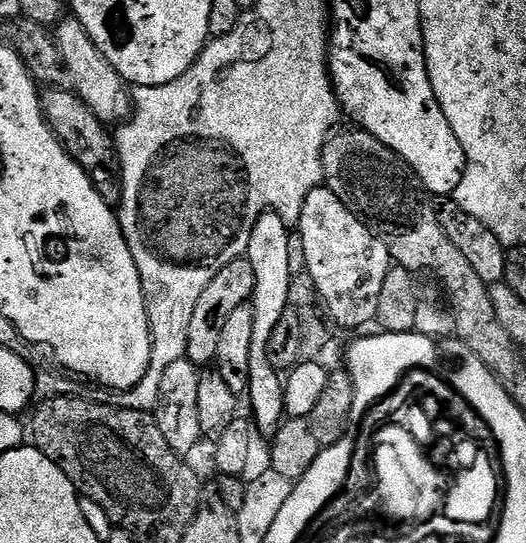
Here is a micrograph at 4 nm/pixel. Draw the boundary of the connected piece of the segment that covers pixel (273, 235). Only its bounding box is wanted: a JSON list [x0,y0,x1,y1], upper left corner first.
[247,211,291,437]

